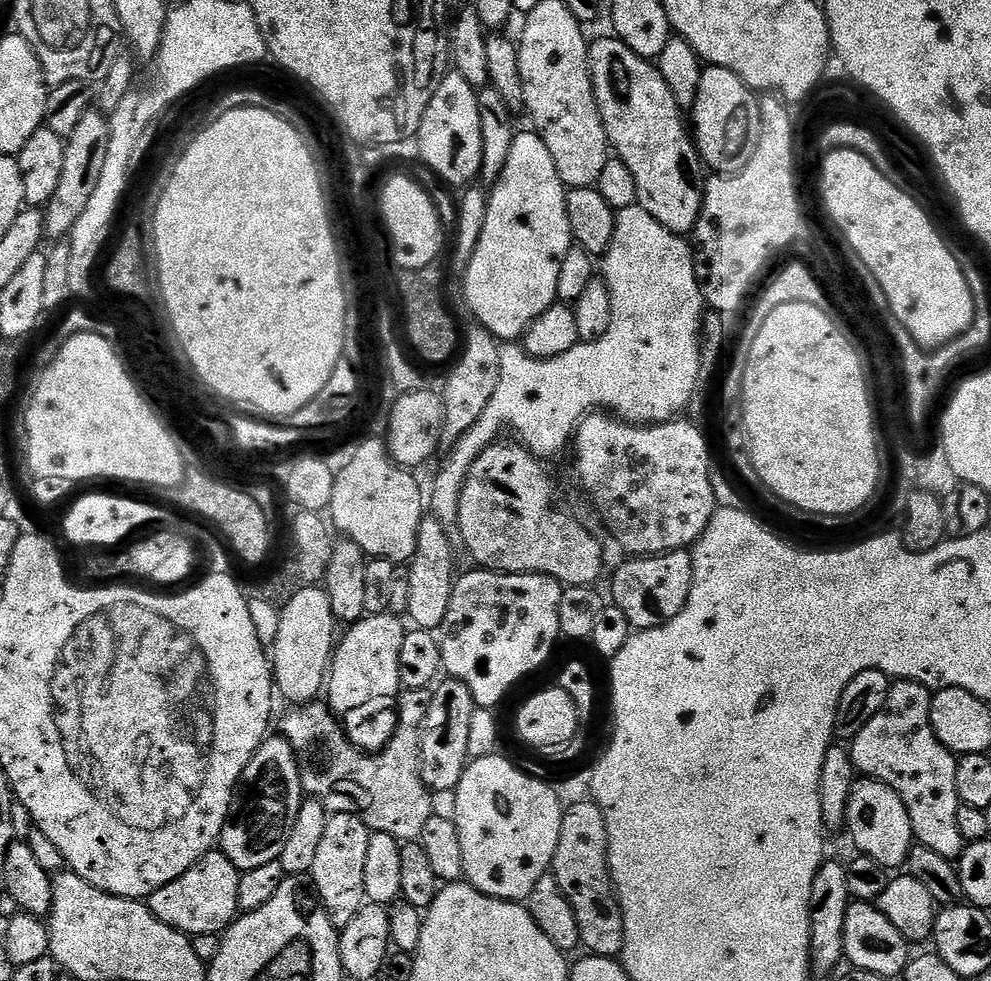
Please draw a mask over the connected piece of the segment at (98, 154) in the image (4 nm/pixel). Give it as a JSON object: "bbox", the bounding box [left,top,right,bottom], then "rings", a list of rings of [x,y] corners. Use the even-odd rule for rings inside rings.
{"bbox":[43,110,110,242],"rings":[[[90,110],[74,126],[74,134],[66,137],[66,163],[62,166],[62,178],[58,182],[58,190],[54,190],[54,198],[43,209],[44,235],[49,241],[60,242],[71,237],[78,218],[82,218],[90,197],[98,187],[98,177],[102,175],[102,166],[106,162],[106,150],[110,146],[110,126],[108,116],[99,110]]]}

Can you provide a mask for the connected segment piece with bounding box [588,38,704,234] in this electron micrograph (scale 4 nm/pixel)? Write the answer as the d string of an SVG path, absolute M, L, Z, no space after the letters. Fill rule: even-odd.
M609 40L591 41L588 49L588 62L592 70L592 85L598 102L598 110L602 118L602 126L608 135L608 142L615 159L622 163L634 174L634 186L638 186L636 203L640 204L646 214L654 214L666 230L677 234L688 234L695 229L700 211L704 205L704 189L702 179L696 173L698 153L693 137L690 135L689 125L682 117L682 109L670 94L670 86L666 86L666 78L656 69L651 60L644 60L630 46L622 41Z

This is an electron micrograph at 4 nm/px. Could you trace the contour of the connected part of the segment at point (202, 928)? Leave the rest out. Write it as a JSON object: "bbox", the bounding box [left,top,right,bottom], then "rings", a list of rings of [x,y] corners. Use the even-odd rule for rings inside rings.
{"bbox":[146,850,241,937],"rings":[[[213,850],[190,866],[182,878],[174,878],[174,882],[162,886],[162,890],[154,890],[146,903],[158,919],[166,922],[166,926],[177,928],[189,937],[202,934],[215,936],[227,930],[240,912],[238,882],[241,875],[224,852]]]}

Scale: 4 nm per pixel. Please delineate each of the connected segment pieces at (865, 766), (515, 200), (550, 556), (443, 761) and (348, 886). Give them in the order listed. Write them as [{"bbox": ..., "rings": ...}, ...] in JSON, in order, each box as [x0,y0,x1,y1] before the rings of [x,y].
[{"bbox":[850,681,966,862],"rings":[[[895,681],[882,710],[850,742],[850,751],[861,777],[890,786],[902,798],[910,814],[915,843],[956,862],[966,847],[962,834],[958,834],[961,803],[958,786],[954,786],[957,757],[934,734],[930,722],[932,697],[930,689],[918,682]]]},{"bbox":[463,130,574,342],"rings":[[[534,130],[517,131],[514,142],[510,146],[510,158],[506,158],[506,166],[502,166],[502,174],[491,185],[488,198],[488,209],[486,210],[486,226],[482,226],[482,234],[478,238],[478,246],[474,246],[474,254],[470,262],[463,269],[464,272],[464,300],[468,303],[470,311],[476,315],[475,323],[484,328],[490,335],[495,336],[500,342],[516,342],[527,332],[528,327],[536,321],[546,310],[550,310],[552,304],[557,303],[556,291],[558,290],[558,273],[562,271],[562,258],[574,247],[572,231],[570,230],[570,218],[566,214],[566,198],[568,197],[566,185],[554,166],[554,158],[546,147],[546,142]]]},{"bbox":[456,442,604,586],"rings":[[[497,442],[487,448],[470,468],[463,484],[456,524],[464,535],[464,548],[489,572],[533,572],[560,581],[565,586],[592,586],[604,572],[600,544],[571,516],[556,505],[556,488],[539,457],[521,443]]]},{"bbox":[420,679,477,794],"rings":[[[441,679],[431,689],[431,693],[430,706],[426,710],[426,722],[420,735],[420,773],[422,782],[429,792],[452,794],[455,793],[458,782],[470,763],[470,718],[474,718],[477,706],[470,694],[470,686],[466,686],[460,680]]]},{"bbox":[310,812,372,930],"rings":[[[354,812],[331,813],[326,822],[326,831],[322,833],[322,842],[310,873],[310,883],[320,901],[320,907],[338,930],[350,926],[354,914],[358,914],[358,910],[362,910],[368,900],[366,849],[370,846],[371,837],[372,832],[366,822],[362,822],[362,818]]]}]

